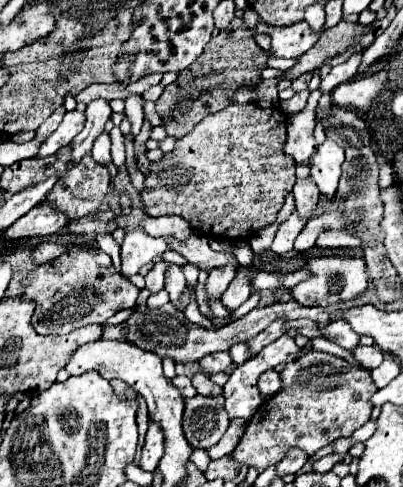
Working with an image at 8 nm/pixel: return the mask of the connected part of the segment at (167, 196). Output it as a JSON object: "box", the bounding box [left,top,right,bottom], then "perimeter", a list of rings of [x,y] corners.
{"box":[141,77,295,239],"perimeter":[[[279,77],[261,81],[257,103],[229,105],[217,113],[207,115],[195,125],[191,133],[177,141],[171,153],[165,153],[159,163],[151,165],[151,171],[145,177],[145,191],[141,193],[143,207],[151,217],[183,217],[193,231],[211,239],[241,239],[275,223],[285,203],[285,195],[295,185],[295,161],[283,153],[283,143],[287,137],[287,115],[277,107],[277,83]]]}

